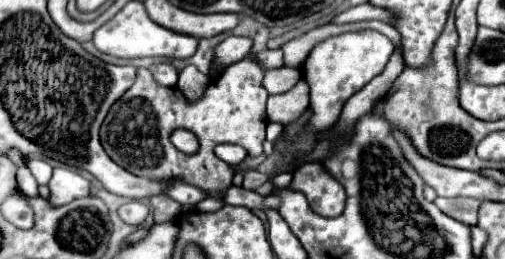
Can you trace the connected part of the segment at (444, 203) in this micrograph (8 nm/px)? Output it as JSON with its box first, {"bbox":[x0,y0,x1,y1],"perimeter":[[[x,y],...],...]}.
{"bbox":[434,197,484,225],"perimeter":[[[438,197],[434,203],[452,219],[458,219],[466,225],[476,225],[478,223],[478,209],[480,209],[480,203],[484,203],[484,199],[472,199],[472,197],[444,199],[444,197]]]}

